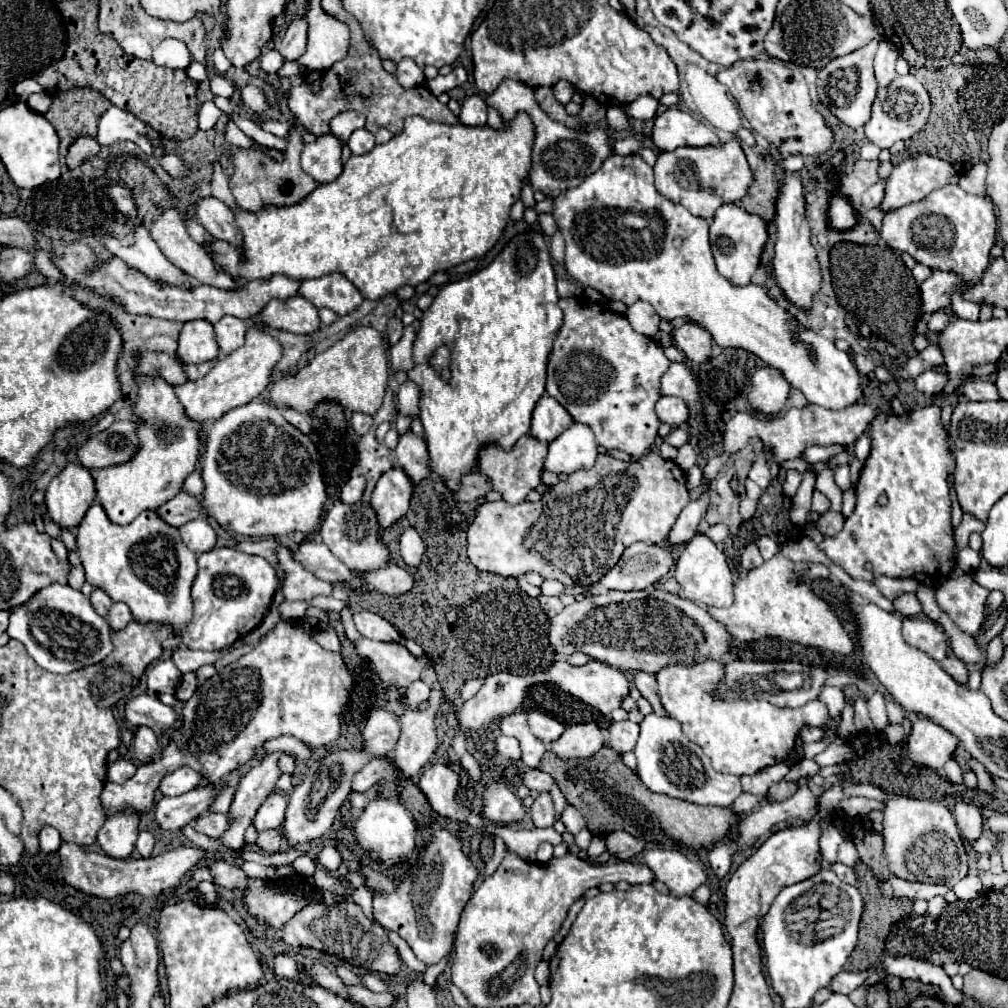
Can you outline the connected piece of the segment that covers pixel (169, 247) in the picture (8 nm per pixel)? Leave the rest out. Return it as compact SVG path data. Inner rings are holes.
M165 208L159 218L155 222L151 222L147 226L147 232L151 234L151 238L157 242L159 250L167 256L169 262L173 262L177 268L181 268L183 272L187 272L191 278L195 278L201 284L209 284L209 286L241 286L243 282L229 282L229 278L225 278L225 274L217 274L217 266L213 266L213 260L203 252L203 248L187 234L181 216L175 208Z

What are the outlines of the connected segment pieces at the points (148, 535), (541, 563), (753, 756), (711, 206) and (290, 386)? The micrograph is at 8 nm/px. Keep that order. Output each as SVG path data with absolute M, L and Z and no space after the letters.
M95 500L83 520L77 526L77 554L81 558L85 580L95 588L105 590L113 602L125 602L131 608L131 614L137 622L157 622L157 624L173 624L175 634L165 640L165 650L173 650L179 646L179 636L183 626L193 616L193 602L191 602L191 586L197 576L197 558L185 546L175 526L163 522L155 510L145 510L137 520L127 526L113 524L103 506Z
M653 448L649 454L645 454L643 458L635 460L635 462L623 462L617 458L611 458L609 454L599 454L597 462L593 468L589 470L579 470L567 476L567 480L561 480L559 484L551 486L543 498L539 502L521 502L517 506L509 506L505 500L497 500L497 502L485 502L475 510L475 518L467 528L467 556L469 560L485 572L493 572L493 574L501 574L501 576L517 576L517 574L525 574L525 572L537 572L543 580L559 580L565 586L573 586L573 584L597 584L621 558L623 550L627 546L631 546L633 542L647 542L647 544L655 544L655 546L663 546L665 542L665 534L669 534L671 526L675 524L679 512L687 506L689 502L689 492L687 492L687 474L685 470L681 470L673 460L665 460L659 454L659 448Z
M705 658L693 666L667 664L655 678L665 712L681 724L683 734L691 742L697 742L705 754L709 754L713 768L723 774L753 776L767 766L785 762L795 748L801 728L825 728L829 724L829 712L821 700L811 700L801 708L779 708L767 700L731 700L713 696L725 682L723 662L715 658Z
M729 140L725 144L719 146L707 146L707 148L677 148L673 152L661 152L657 156L655 162L655 188L659 194L663 194L665 198L669 198L671 202L677 202L681 206L685 206L693 216L701 216L701 218L713 218L715 210L723 204L729 202L739 202L749 186L753 182L753 172L745 160L745 154L739 146L737 140Z
M359 326L345 334L343 340L335 342L325 352L317 354L305 368L297 370L295 376L281 378L271 388L271 402L277 408L295 408L301 412L313 410L321 398L333 398L351 412L375 414L381 408L385 386L387 386L387 354L383 338L373 328Z

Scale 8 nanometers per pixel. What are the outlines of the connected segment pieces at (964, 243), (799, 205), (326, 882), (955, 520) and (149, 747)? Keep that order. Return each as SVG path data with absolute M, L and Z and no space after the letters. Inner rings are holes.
M947 184L943 188L933 190L921 202L911 202L885 212L879 236L893 250L911 254L919 264L925 264L931 270L955 272L963 280L963 286L959 286L951 294L951 310L957 318L977 320L983 304L971 302L963 298L963 294L973 286L981 284L983 274L993 262L989 252L995 246L995 232L997 222L991 200L987 196L969 194L957 184Z
M793 174L785 178L781 196L777 198L777 242L775 242L773 272L783 296L797 310L809 310L813 296L821 290L821 268L819 268L817 252L811 244L811 228L809 228L809 222L805 220L803 186L801 186L801 180Z
M317 866L317 870L315 870L315 884L317 886L321 886L321 888L325 888L325 890L331 890L331 892L335 892L337 894L337 898L339 898L339 902L345 902L347 900L347 894L345 894L345 888L343 888L343 884L337 880L337 876L335 874L331 874L331 872L327 872L325 868L321 868L321 866Z
M950 476L948 478L948 483L950 486L950 496L952 500L952 526L953 528L956 528L961 523L963 511L957 500L956 491L954 488L954 477L953 476Z
M147 726L137 728L135 740L133 740L133 748L135 748L135 756L139 762L147 764L155 758L155 754L159 752L159 744L157 744L157 736L153 734L153 730L149 730Z

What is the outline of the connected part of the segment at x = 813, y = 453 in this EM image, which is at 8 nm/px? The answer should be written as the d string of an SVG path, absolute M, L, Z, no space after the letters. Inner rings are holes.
M831 444L831 446L813 446L813 448L805 450L805 452L801 454L801 458L815 464L815 462L831 460L831 458L835 458L835 456L837 456L839 452L843 452L843 450L845 450L845 446L839 446L839 444Z

